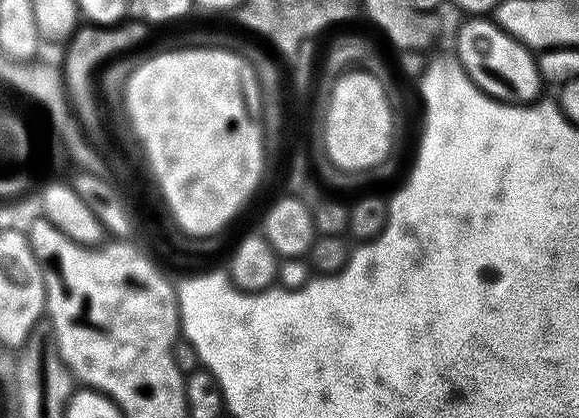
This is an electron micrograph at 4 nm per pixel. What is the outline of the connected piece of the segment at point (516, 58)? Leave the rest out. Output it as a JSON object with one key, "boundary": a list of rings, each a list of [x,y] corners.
{"boundary":[[[469,17],[457,31],[455,58],[468,73],[473,84],[487,95],[506,103],[533,101],[543,90],[541,74],[537,71],[534,52],[517,39],[513,39],[503,28],[489,17]]]}

